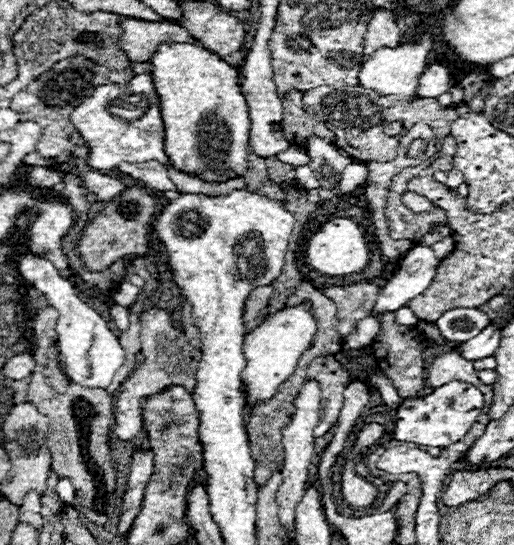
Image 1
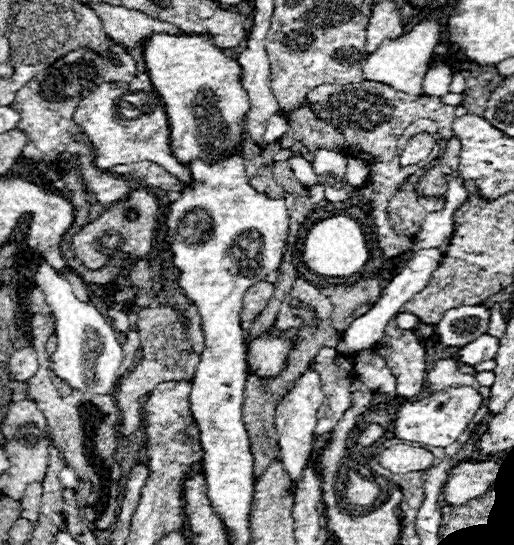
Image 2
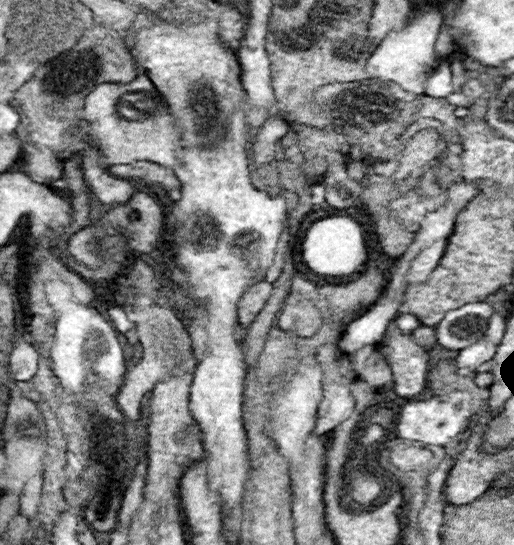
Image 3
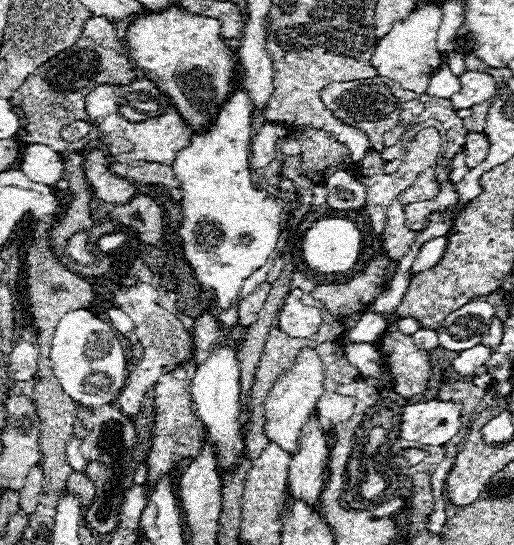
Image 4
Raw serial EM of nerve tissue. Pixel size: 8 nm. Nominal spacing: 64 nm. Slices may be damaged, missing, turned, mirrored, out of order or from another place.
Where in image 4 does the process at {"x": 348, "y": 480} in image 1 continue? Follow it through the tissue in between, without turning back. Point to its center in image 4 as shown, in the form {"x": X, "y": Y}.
{"x": 372, "y": 487}

